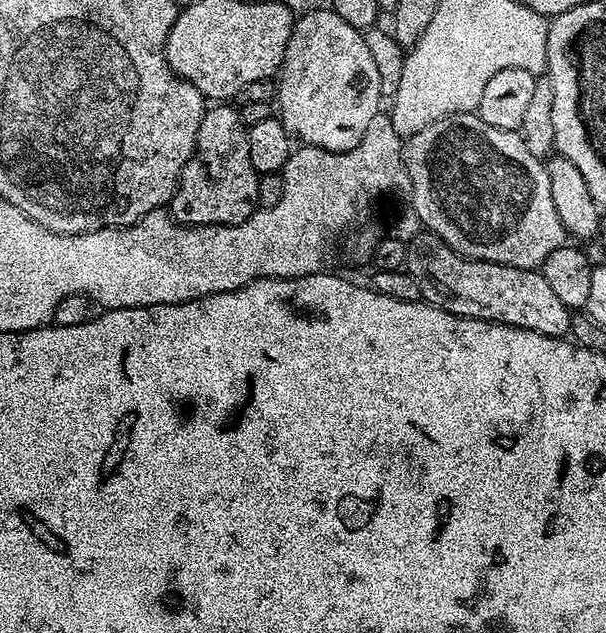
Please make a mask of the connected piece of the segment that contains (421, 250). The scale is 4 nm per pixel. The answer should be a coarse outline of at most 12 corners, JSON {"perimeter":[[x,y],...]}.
{"perimeter":[[435,233],[405,272],[452,315],[569,334],[539,270],[474,261]]}

